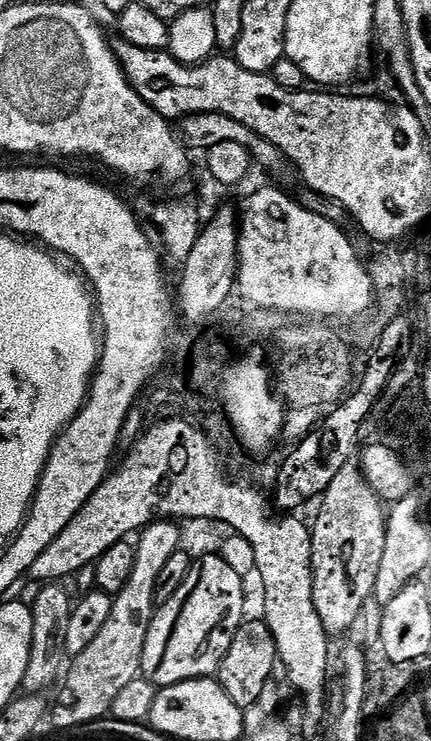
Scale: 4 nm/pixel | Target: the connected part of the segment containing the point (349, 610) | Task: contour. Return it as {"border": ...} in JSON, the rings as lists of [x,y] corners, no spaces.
{"border":[[[356,456],[342,466],[318,507],[311,527],[314,606],[329,639],[336,640],[355,624],[364,604],[371,599],[371,587],[377,584],[385,550],[387,513],[364,476],[361,459]]]}

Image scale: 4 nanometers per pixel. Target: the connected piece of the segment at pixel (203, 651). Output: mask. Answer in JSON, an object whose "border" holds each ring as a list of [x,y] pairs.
{"border":[[[220,555],[199,557],[177,592],[156,609],[142,650],[140,670],[143,679],[162,689],[219,673],[222,658],[226,650],[230,650],[234,634],[246,619],[244,584],[245,577],[226,566]]]}

